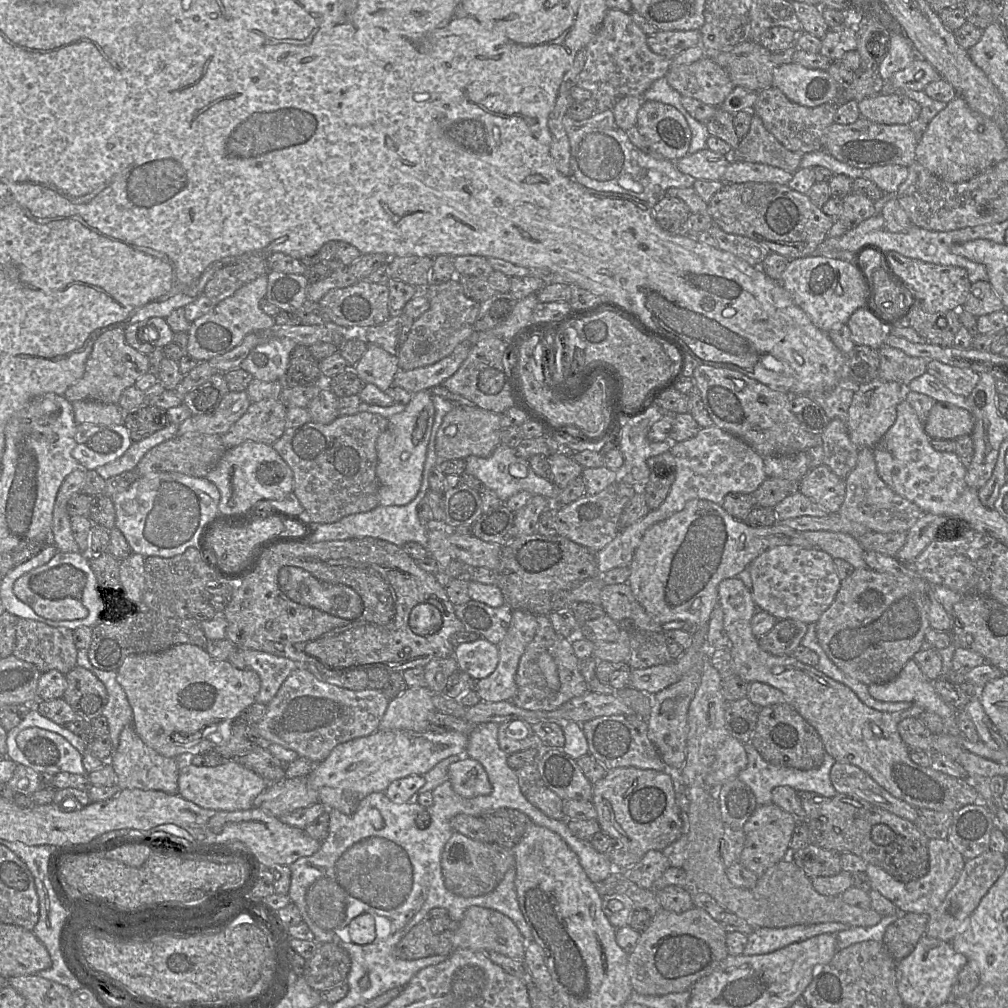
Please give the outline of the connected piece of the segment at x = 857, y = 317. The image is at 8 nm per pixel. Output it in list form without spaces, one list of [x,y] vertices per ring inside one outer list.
[[[864,307],[853,312],[847,326],[855,345],[864,345],[879,350],[887,335],[886,328]]]

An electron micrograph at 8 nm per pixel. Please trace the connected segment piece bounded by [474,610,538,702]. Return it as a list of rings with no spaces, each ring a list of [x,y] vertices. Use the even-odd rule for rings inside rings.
[[[513,610],[508,631],[497,644],[499,663],[488,677],[478,680],[474,690],[483,702],[510,701],[517,693],[515,681],[520,658],[538,628],[536,616],[525,610]]]

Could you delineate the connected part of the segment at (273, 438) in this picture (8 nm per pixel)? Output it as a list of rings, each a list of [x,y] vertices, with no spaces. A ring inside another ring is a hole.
[[[278,399],[251,403],[247,411],[224,434],[226,450],[246,441],[273,445],[286,430],[287,407]]]

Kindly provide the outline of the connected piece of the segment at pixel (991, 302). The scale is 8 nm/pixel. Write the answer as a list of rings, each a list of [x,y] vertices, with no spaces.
[[[977,281],[971,285],[969,296],[960,310],[979,317],[1004,310],[1004,306],[989,281]]]

